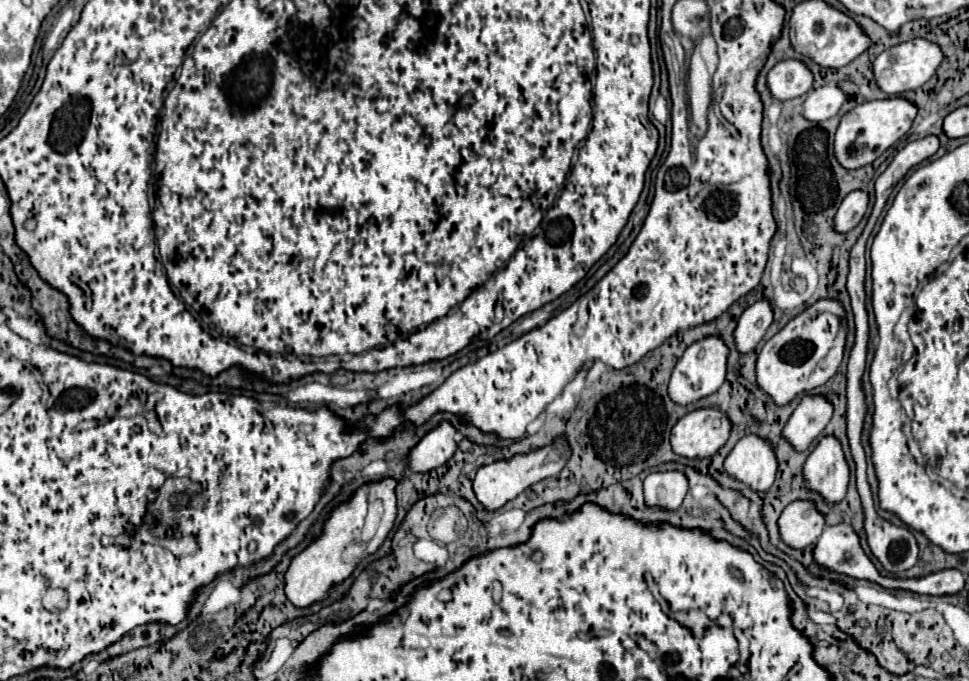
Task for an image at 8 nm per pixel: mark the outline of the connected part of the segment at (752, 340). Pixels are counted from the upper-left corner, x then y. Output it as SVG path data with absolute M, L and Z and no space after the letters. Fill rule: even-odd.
M758 299L754 305L750 305L738 319L738 327L734 331L738 351L750 353L762 341L772 321L774 321L774 311L768 299Z

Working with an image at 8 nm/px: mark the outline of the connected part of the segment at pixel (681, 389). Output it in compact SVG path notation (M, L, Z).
M708 335L696 343L692 343L672 371L672 379L668 385L668 393L676 403L692 403L706 395L712 395L726 379L726 361L728 361L728 345L720 335Z

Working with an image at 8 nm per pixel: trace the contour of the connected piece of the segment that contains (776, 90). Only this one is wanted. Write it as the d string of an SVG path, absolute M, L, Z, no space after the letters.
M784 59L768 73L768 87L776 99L792 99L812 89L814 75L800 59Z

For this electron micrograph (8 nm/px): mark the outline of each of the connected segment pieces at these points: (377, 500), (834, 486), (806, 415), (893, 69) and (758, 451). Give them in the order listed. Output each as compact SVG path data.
M386 477L358 487L348 501L330 511L320 535L304 551L292 557L290 567L284 573L284 591L296 607L308 607L312 601L324 599L332 583L340 583L350 577L360 559L374 553L382 545L396 519L396 485L398 479Z
M824 435L804 465L806 485L818 491L824 501L838 503L846 497L850 483L850 467L846 463L842 443L834 435Z
M804 395L782 435L794 445L796 451L804 451L824 431L832 413L834 407L824 395Z
M910 39L904 41L896 47L890 47L886 51L882 51L876 61L874 61L874 77L880 85L880 89L888 95L900 95L908 89L918 89L922 87L940 67L944 59L944 53L940 51L940 47L936 47L936 43L928 41L928 39Z
M746 435L746 437L742 437L736 443L736 447L732 449L732 453L726 457L724 469L732 477L736 477L742 483L750 485L752 489L756 489L756 491L768 491L772 487L776 471L778 471L778 459L776 459L776 453L772 451L772 443L768 443L768 439L760 439L758 435Z

